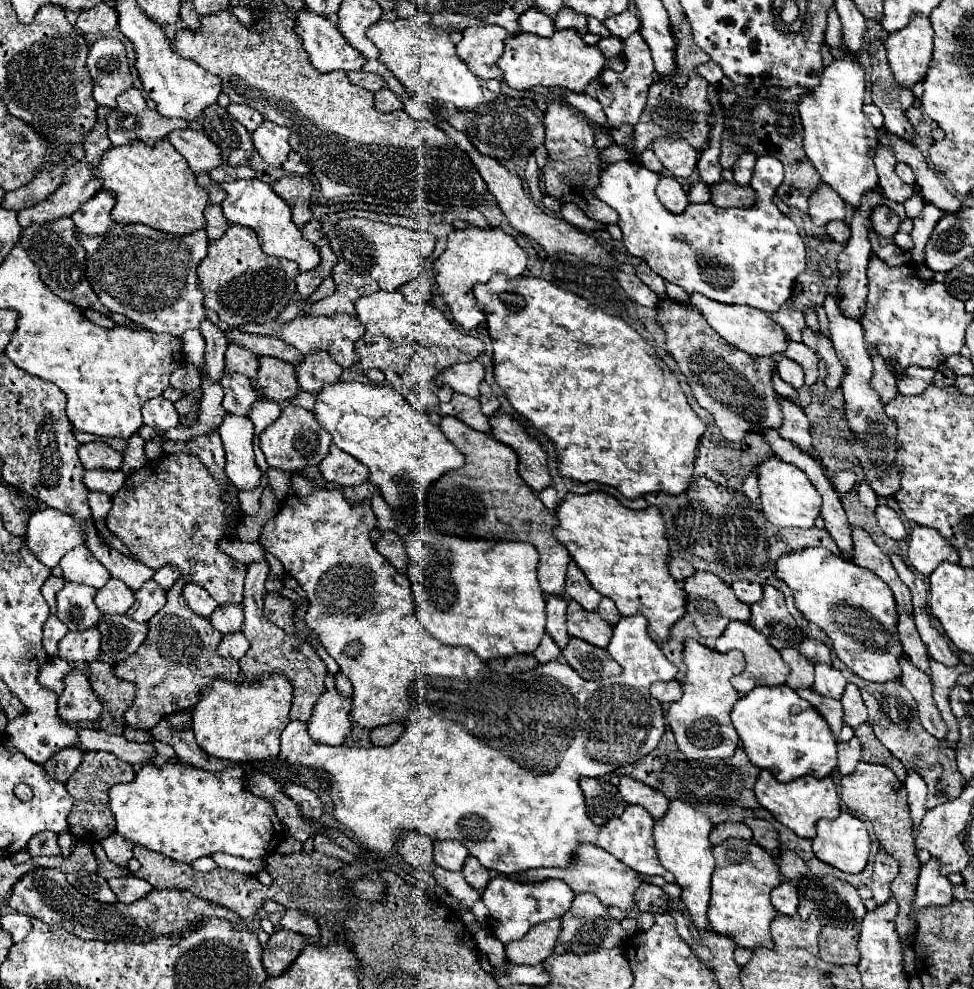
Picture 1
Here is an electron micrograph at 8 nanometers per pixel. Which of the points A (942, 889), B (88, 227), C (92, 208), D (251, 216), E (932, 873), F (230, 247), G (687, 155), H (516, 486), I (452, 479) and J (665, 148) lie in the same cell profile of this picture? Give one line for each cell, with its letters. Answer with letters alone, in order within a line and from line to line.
A E
B C
D
F
G J
H I

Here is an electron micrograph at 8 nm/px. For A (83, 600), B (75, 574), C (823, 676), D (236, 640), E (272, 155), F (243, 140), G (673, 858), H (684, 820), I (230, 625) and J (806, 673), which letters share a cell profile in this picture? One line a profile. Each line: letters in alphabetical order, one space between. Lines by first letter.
A
B
C
D
E
F
G H
I
J

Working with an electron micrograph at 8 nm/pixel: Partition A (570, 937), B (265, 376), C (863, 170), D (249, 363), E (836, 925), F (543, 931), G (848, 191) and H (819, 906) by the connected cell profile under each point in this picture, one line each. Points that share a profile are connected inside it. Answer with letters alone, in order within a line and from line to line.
A
B
C G
D
E H
F

